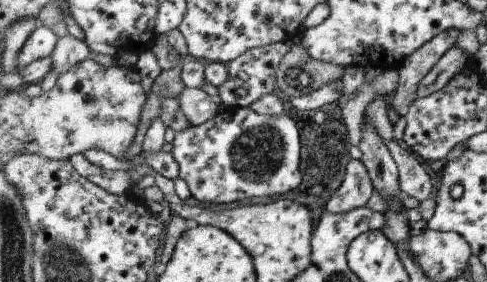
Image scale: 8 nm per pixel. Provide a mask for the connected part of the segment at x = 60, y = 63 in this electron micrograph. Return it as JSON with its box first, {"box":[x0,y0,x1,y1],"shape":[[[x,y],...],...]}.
{"box":[53,35,90,78],"shape":[[[67,35],[58,39],[53,54],[53,72],[59,78],[59,75],[68,73],[71,69],[75,69],[79,64],[90,58],[90,46],[84,40],[79,40],[72,35]]]}

